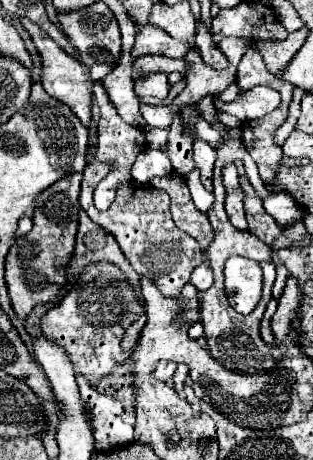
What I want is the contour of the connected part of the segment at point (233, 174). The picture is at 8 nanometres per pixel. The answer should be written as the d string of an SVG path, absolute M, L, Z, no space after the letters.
M226 163L226 165L222 167L222 177L224 177L226 189L238 187L238 171L236 171L236 165L234 165L234 163Z

